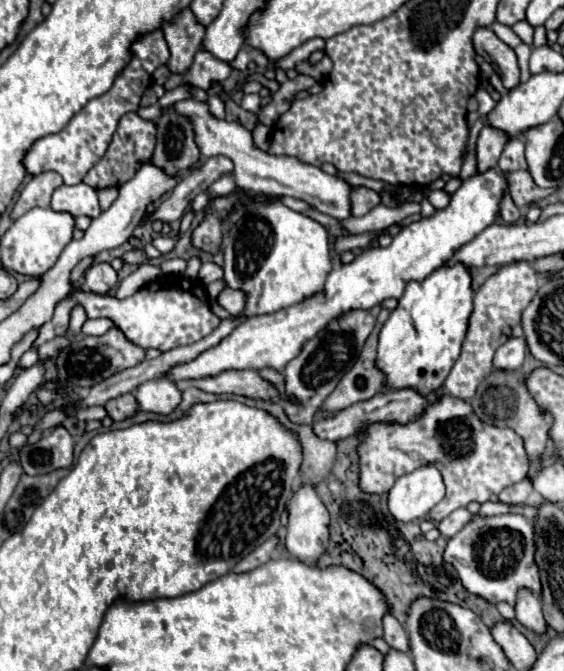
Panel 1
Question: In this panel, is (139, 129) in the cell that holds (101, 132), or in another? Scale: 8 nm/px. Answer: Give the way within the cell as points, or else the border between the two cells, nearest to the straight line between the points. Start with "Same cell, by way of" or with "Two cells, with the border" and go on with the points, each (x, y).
Two cells, with the border (83, 181), (88, 170), (95, 166), (106, 153), (120, 118), (128, 112), (137, 112)

